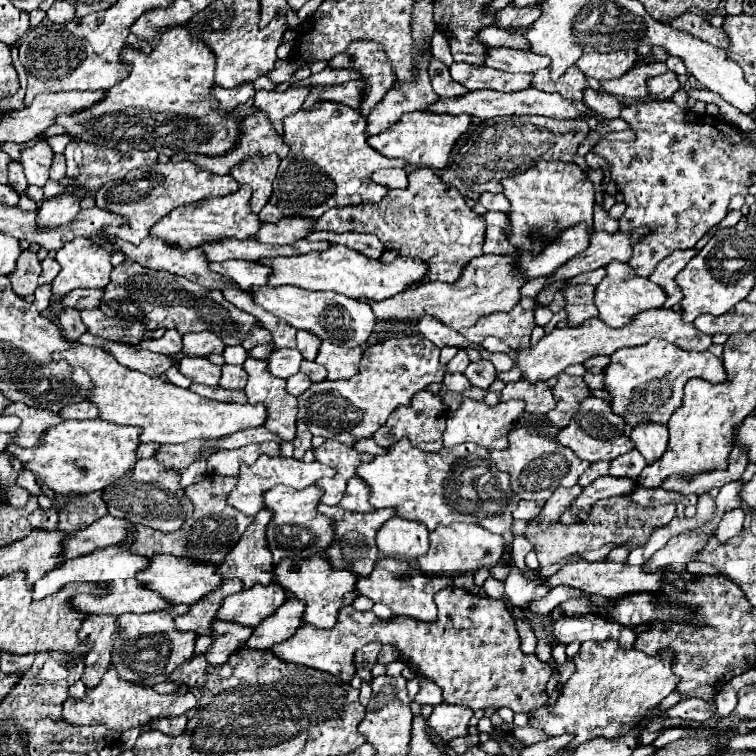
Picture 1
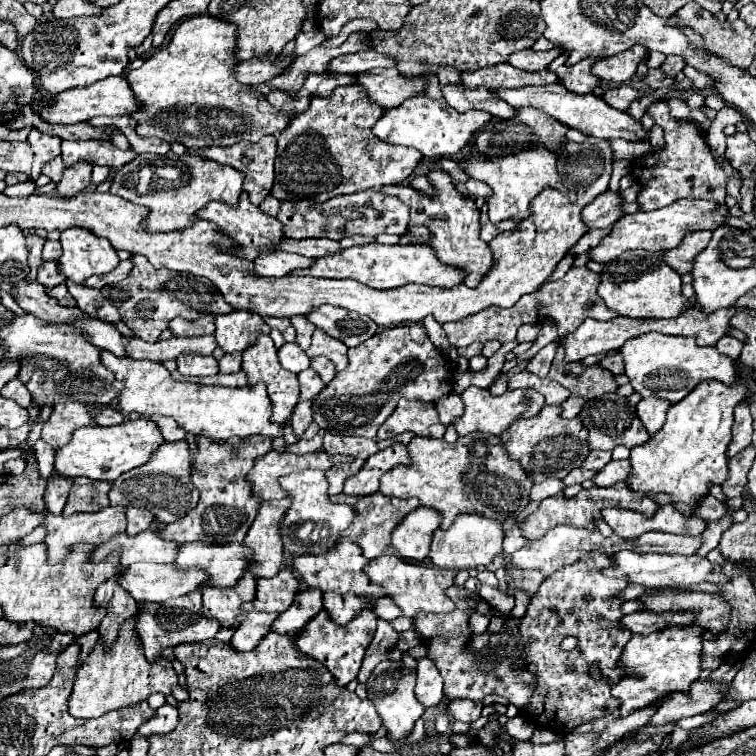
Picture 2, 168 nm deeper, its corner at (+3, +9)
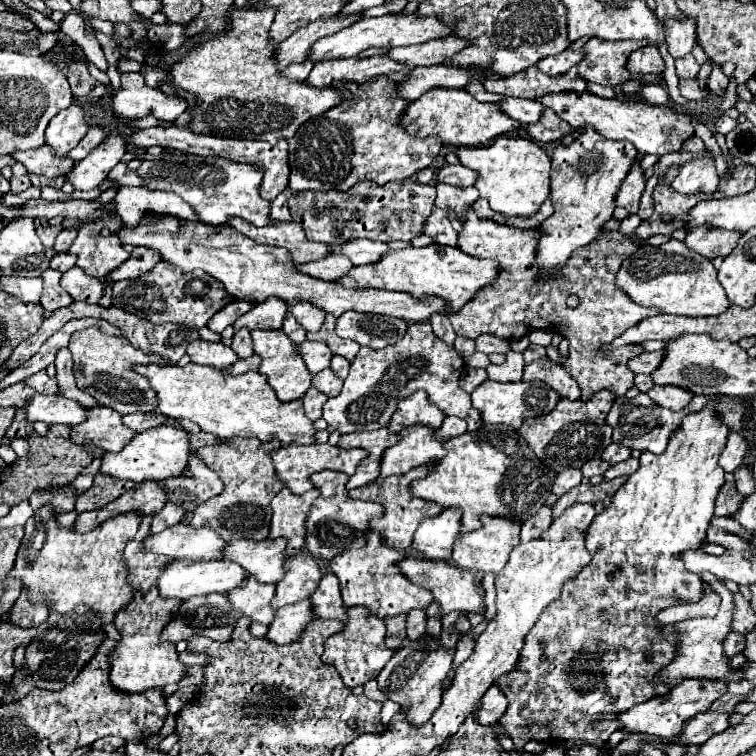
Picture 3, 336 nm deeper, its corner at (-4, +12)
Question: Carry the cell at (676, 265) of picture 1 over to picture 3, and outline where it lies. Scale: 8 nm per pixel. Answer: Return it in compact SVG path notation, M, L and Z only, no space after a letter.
M698 226L692 232L686 234L684 244L698 252L700 256L714 260L718 256L728 256L732 252L732 248L736 246L738 238L742 232L728 232L722 228L706 228L706 226Z

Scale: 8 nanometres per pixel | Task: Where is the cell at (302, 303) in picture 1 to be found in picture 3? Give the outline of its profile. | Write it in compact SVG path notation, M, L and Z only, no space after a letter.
M344 312L336 320L336 332L340 338L350 338L360 346L368 348L384 348L388 344L398 342L408 330L408 322L402 318L380 316L380 314L360 314L360 312Z

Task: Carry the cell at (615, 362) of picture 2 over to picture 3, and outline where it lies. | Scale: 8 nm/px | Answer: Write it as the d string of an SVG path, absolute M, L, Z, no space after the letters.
M642 352L640 356L634 356L634 358L628 362L628 368L630 368L634 374L650 374L650 372L654 372L656 366L660 364L662 354L664 354L664 352Z

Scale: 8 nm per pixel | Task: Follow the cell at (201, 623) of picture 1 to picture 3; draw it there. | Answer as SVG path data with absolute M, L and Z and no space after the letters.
M248 578L244 580L244 584L240 584L240 588L236 588L236 592L226 592L226 596L230 604L244 616L268 626L274 618L274 610L270 608L274 590L274 584L264 584L256 578Z

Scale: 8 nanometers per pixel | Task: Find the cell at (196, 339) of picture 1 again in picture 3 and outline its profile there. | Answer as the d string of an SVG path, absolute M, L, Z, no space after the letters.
M268 298L262 304L254 304L250 312L240 316L240 320L236 320L236 324L234 324L234 330L236 332L240 328L248 328L248 330L280 330L286 312L288 312L288 308L286 308L284 300Z

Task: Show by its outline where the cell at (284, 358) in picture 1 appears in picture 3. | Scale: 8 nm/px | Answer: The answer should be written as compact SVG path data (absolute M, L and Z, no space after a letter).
M302 342L298 346L298 352L304 360L304 364L308 366L308 370L312 374L318 374L320 370L328 368L330 366L330 358L332 358L332 352L328 350L328 346L324 342Z

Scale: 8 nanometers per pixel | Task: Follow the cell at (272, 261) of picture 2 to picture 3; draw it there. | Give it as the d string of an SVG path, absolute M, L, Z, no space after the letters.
M338 254L338 256L326 256L326 260L312 260L306 264L298 264L294 268L296 272L304 272L320 280L336 280L352 268L352 262L346 256Z

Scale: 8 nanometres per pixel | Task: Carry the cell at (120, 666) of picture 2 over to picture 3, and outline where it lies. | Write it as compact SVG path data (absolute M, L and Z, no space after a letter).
M156 586L150 588L146 596L134 594L132 604L122 608L114 616L114 626L120 632L120 640L112 650L110 662L110 684L124 694L140 694L148 688L164 688L168 684L178 684L186 674L184 666L178 662L178 652L174 644L158 644L158 636L162 628L168 624L170 614L178 610L182 600L176 598L162 598L158 596Z

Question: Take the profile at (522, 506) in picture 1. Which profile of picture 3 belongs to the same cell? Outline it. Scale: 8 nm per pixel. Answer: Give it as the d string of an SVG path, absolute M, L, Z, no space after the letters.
M566 468L564 472L560 472L554 480L554 486L552 486L552 494L554 496L562 496L566 494L570 488L578 486L582 480L582 472L576 470L576 468Z

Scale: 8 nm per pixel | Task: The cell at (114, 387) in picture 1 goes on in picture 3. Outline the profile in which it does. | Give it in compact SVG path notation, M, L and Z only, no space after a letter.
M138 364L136 372L148 378L150 388L156 392L156 410L164 416L178 420L192 420L204 432L218 438L258 438L260 442L278 440L282 446L288 444L312 444L314 426L306 418L302 402L280 402L266 384L264 374L246 372L240 376L226 376L210 366L158 366L158 364Z

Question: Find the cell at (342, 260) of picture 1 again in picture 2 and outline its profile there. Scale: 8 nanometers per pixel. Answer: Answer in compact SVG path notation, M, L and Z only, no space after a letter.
M365 245L365 247L349 247L341 255L333 255L333 259L317 259L313 267L307 271L293 271L295 275L311 275L311 277L329 277L329 279L355 279L373 289L395 289L407 283L421 283L441 289L451 289L465 279L465 271L445 265L437 259L435 251L429 245Z

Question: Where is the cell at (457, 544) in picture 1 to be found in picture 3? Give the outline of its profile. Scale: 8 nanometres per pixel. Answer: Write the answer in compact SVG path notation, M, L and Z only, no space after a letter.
M484 516L482 526L478 530L460 532L460 536L456 536L452 560L460 568L498 574L508 562L508 556L514 550L514 546L520 544L518 534L520 534L520 524L516 520L504 520L502 516Z

